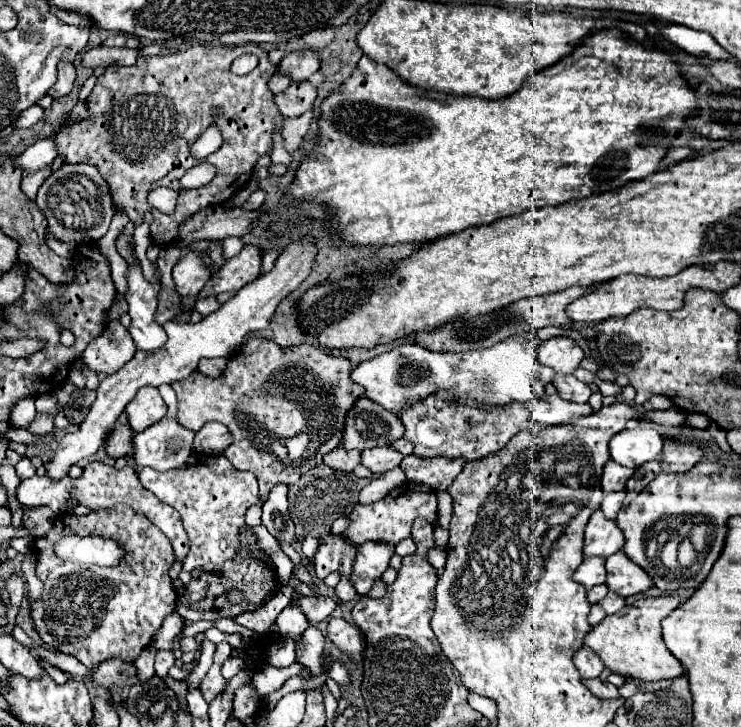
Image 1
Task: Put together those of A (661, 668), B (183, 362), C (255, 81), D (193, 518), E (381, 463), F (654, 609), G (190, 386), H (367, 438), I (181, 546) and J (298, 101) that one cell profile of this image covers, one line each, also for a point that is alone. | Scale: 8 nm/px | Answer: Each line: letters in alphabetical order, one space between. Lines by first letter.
A F
B
C
D
E
G
H
I
J

